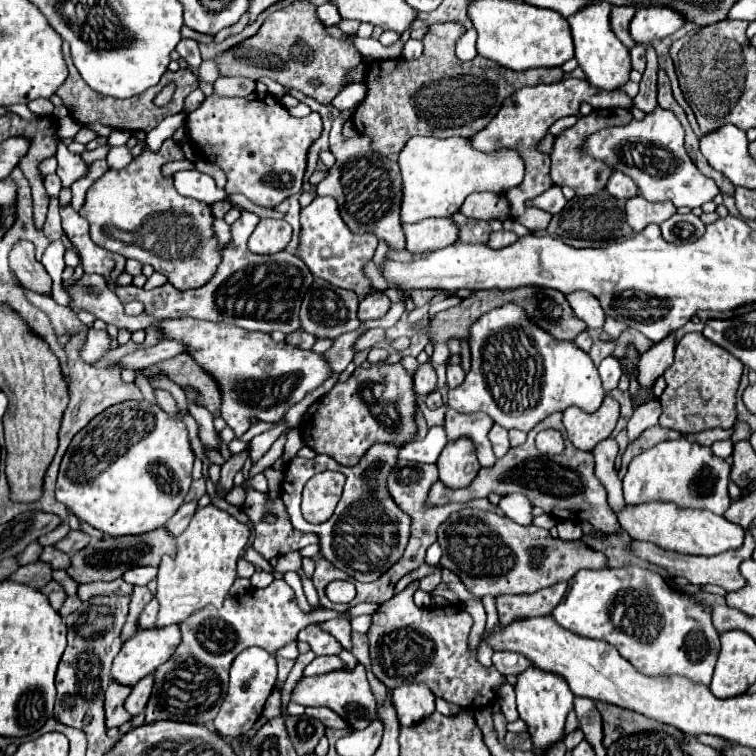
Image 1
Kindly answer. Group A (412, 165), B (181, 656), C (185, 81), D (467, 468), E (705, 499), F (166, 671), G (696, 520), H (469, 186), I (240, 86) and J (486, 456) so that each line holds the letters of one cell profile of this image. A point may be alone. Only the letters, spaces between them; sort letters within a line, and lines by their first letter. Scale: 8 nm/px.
A H
B F
C
D
E
G
I
J

